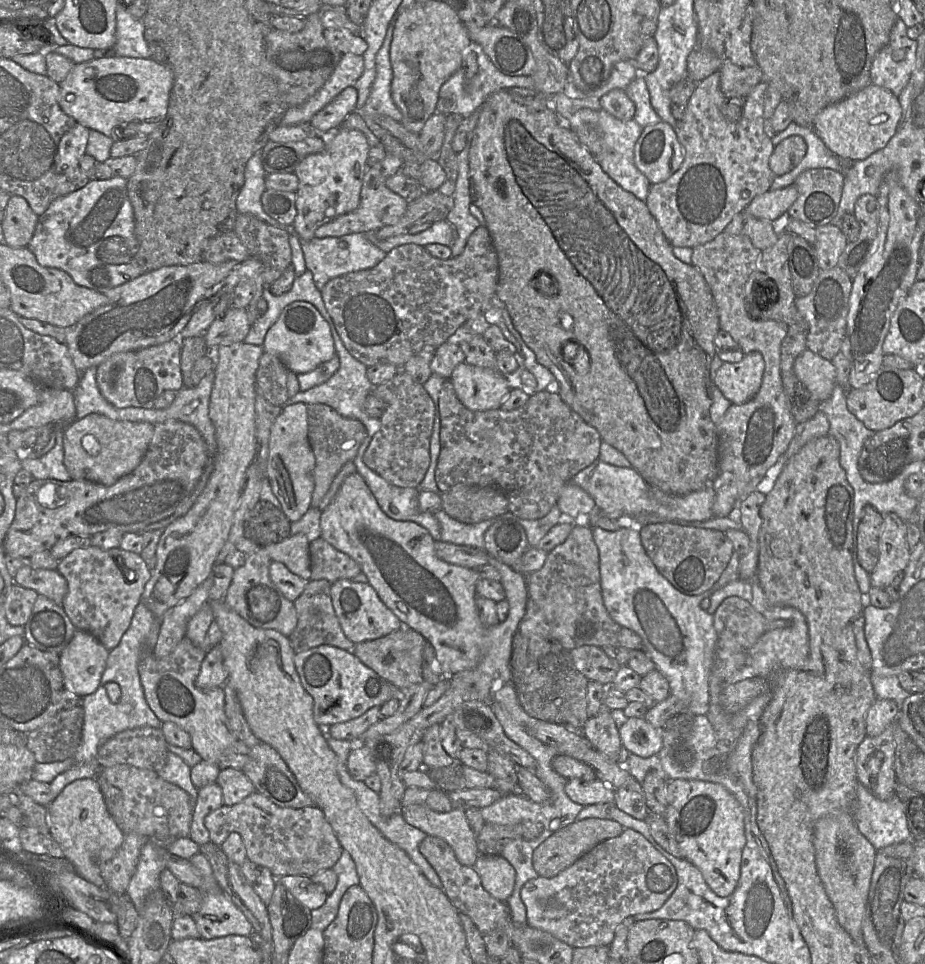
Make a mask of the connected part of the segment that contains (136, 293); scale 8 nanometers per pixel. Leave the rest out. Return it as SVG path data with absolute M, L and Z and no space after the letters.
M252 256L221 264L201 260L189 265L162 267L111 288L104 293L108 303L85 315L69 330L66 345L73 363L81 374L113 354L179 340L193 313L224 294L232 294L240 282L251 282L254 287L254 296L246 309L252 326L258 318L256 304L267 287L263 272L262 263Z

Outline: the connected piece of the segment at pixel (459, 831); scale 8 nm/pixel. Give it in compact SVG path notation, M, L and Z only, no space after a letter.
M409 805L400 810L405 822L427 835L443 839L454 851L458 862L473 867L479 852L476 836L468 824L464 811L453 808L439 813L423 805Z

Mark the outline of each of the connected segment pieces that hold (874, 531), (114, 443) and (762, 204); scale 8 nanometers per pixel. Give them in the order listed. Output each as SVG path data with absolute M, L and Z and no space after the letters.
M872 505L863 509L862 519L858 526L857 558L868 573L875 568L879 557L879 536L882 531L883 515Z
M91 413L75 419L64 430L64 465L73 480L112 486L131 473L142 461L154 433L149 422L116 421Z
M793 183L777 190L768 190L757 195L744 211L752 216L774 223L782 223L789 207L798 197L798 190Z

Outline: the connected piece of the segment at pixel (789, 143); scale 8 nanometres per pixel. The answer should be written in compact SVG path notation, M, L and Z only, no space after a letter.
M789 136L774 146L769 167L776 176L783 175L795 168L806 152L807 144L801 136Z

